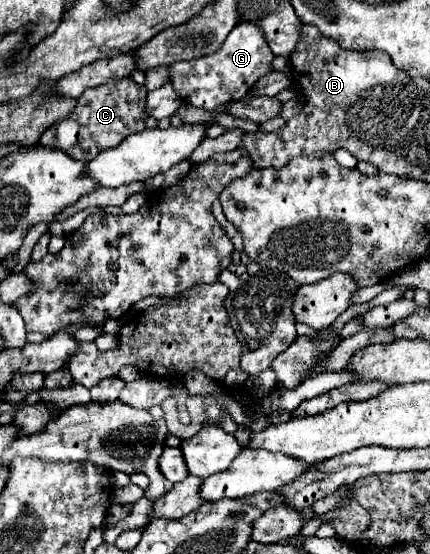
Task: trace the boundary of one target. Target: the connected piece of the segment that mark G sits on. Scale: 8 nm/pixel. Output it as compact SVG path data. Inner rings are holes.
M238 24L232 28L232 32L228 34L228 38L220 46L220 50L216 50L216 54L196 58L196 64L194 62L176 62L170 68L172 86L182 96L184 102L188 102L196 108L214 110L228 102L242 100L250 92L250 88L256 84L256 80L270 72L272 60L274 60L274 56L272 56L272 52L268 52L268 44L264 44L264 36L260 36L260 28L256 28L256 24Z

